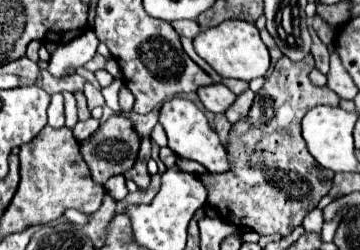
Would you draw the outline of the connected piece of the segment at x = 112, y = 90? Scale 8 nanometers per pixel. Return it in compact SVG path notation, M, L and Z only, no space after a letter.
M114 79L108 87L102 88L101 90L102 95L105 96L107 106L109 106L115 113L121 113L121 108L119 108L118 103L118 92L123 84L123 80Z

